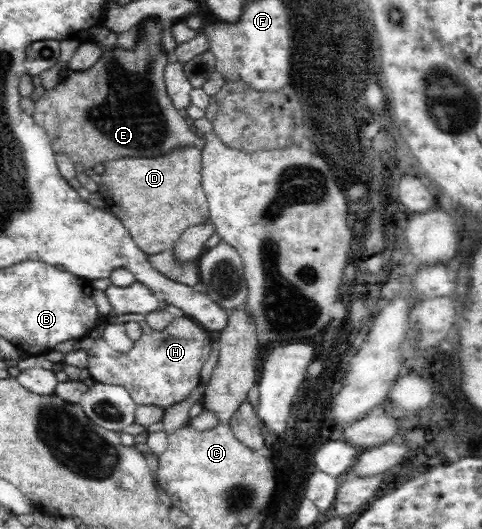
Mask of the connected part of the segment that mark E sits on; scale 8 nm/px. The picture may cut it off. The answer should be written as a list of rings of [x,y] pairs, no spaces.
[[[154,18],[145,19],[142,21],[140,38],[132,50],[122,50],[117,45],[106,48],[88,70],[70,70],[66,80],[59,79],[53,89],[35,101],[33,121],[45,130],[54,154],[64,153],[72,163],[92,169],[98,164],[104,165],[120,158],[158,158],[184,146],[202,148],[205,145],[203,139],[193,132],[192,126],[180,115],[166,92],[164,70],[169,59],[159,45],[160,33]]]

